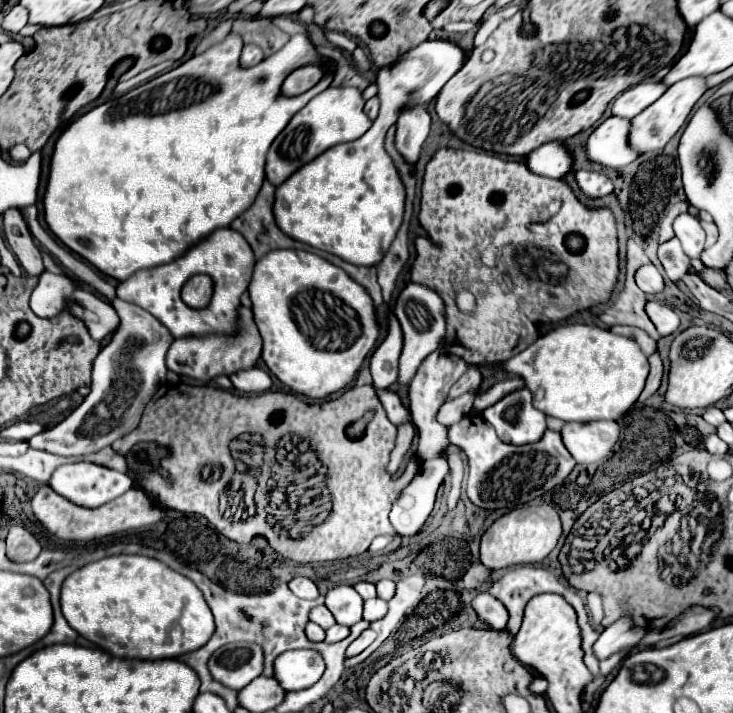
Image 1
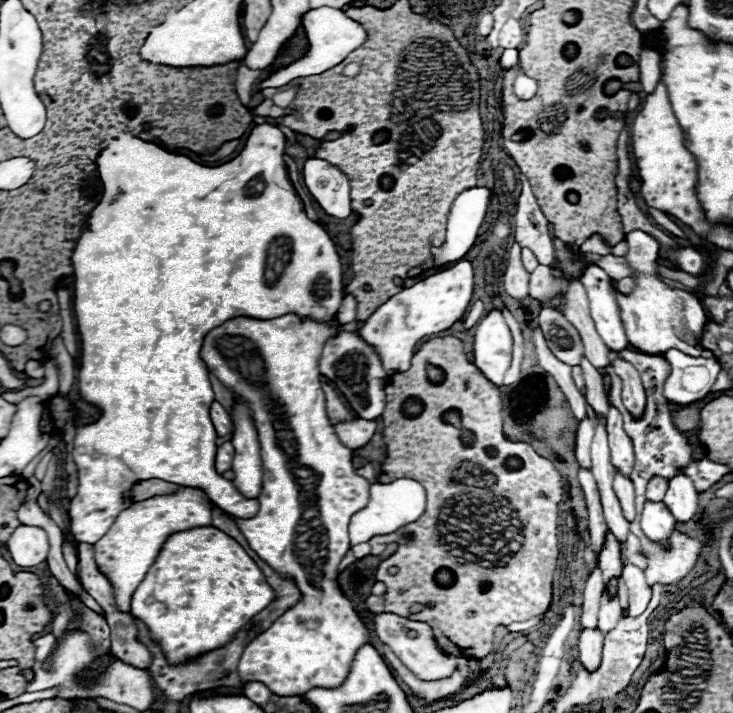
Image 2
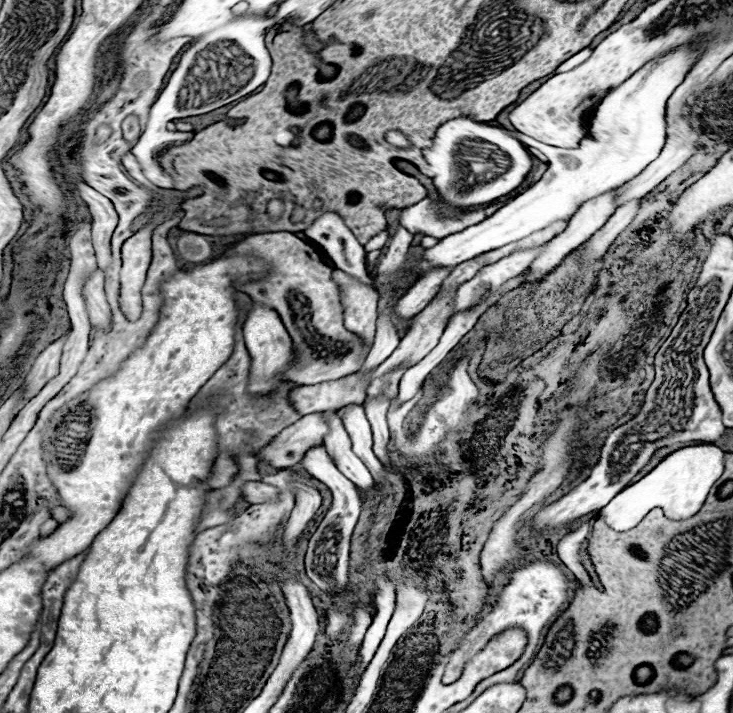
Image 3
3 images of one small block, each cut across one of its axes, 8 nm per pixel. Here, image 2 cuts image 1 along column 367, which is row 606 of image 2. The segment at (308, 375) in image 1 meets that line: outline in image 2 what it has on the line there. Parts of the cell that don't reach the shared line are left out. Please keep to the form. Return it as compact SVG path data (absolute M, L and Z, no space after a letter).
M292 314L288 316L282 316L282 318L276 318L276 320L246 320L246 318L236 318L236 320L228 320L228 324L222 324L220 328L214 328L206 340L204 340L204 362L208 364L208 370L236 396L236 398L242 398L246 404L248 404L248 412L254 420L254 426L256 426L256 432L258 432L258 440L260 440L260 454L262 454L262 470L264 470L264 478L262 478L262 492L258 496L258 502L260 502L260 510L254 518L234 518L232 520L236 522L236 526L240 528L240 532L244 534L248 546L274 570L278 572L282 578L292 578L302 594L300 602L294 604L292 608L288 608L278 620L272 622L272 626L268 630L264 630L262 634L258 634L242 652L240 656L240 662L238 662L238 676L240 676L240 682L242 686L248 684L248 682L262 682L272 694L276 696L302 696L304 692L312 690L312 688L338 688L342 686L342 682L346 680L350 668L352 668L352 662L354 662L354 656L356 652L360 650L360 646L364 644L372 644L370 640L370 630L366 626L366 622L362 620L360 612L356 610L356 606L352 604L352 600L348 600L344 596L344 592L340 590L340 584L338 584L338 566L342 562L342 558L346 556L346 552L350 550L350 536L348 536L348 524L350 524L350 518L366 508L368 500L370 500L370 482L362 476L356 474L356 468L352 464L352 450L348 450L344 444L340 444L336 432L334 432L334 426L332 422L328 420L326 416L326 398L324 398L324 392L322 392L322 382L320 382L320 370L318 370L318 358L320 358L320 352L322 352L322 346L324 342L334 334L334 328L328 328L326 324L318 324L318 322L312 322L312 320L300 320Z

